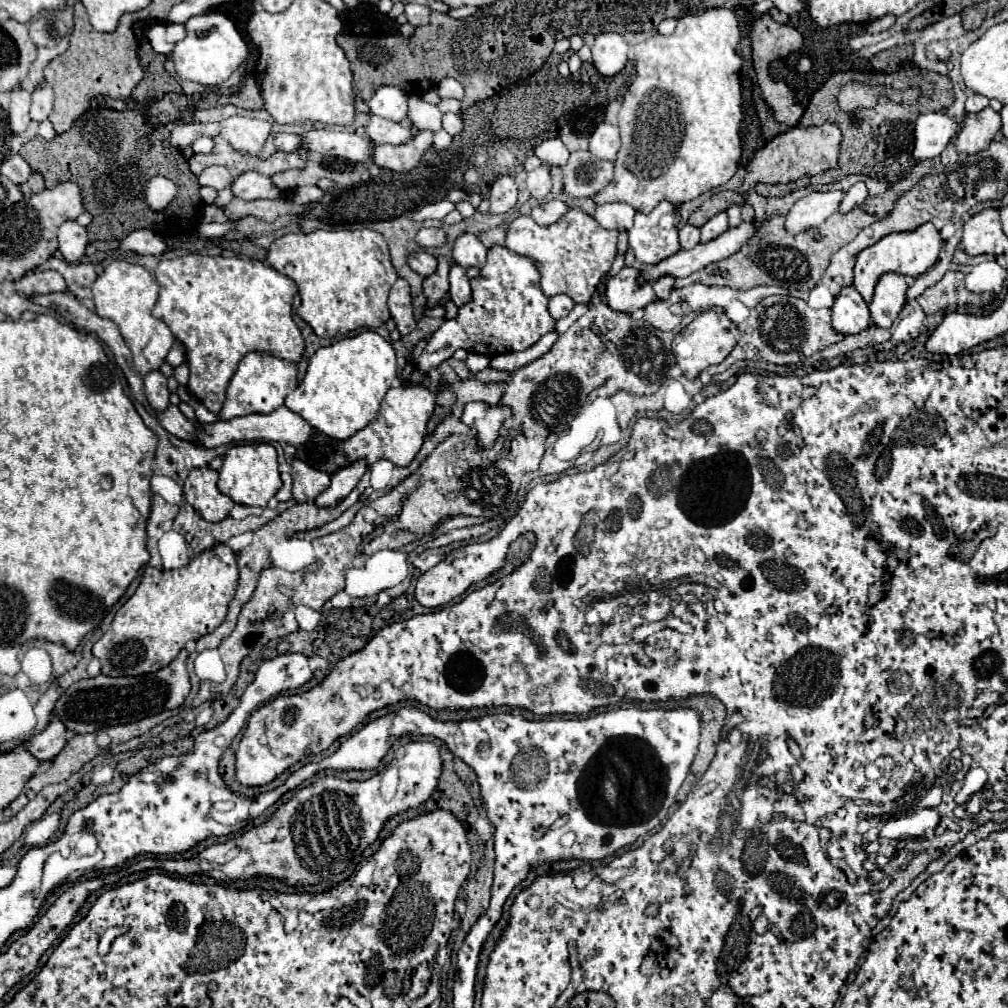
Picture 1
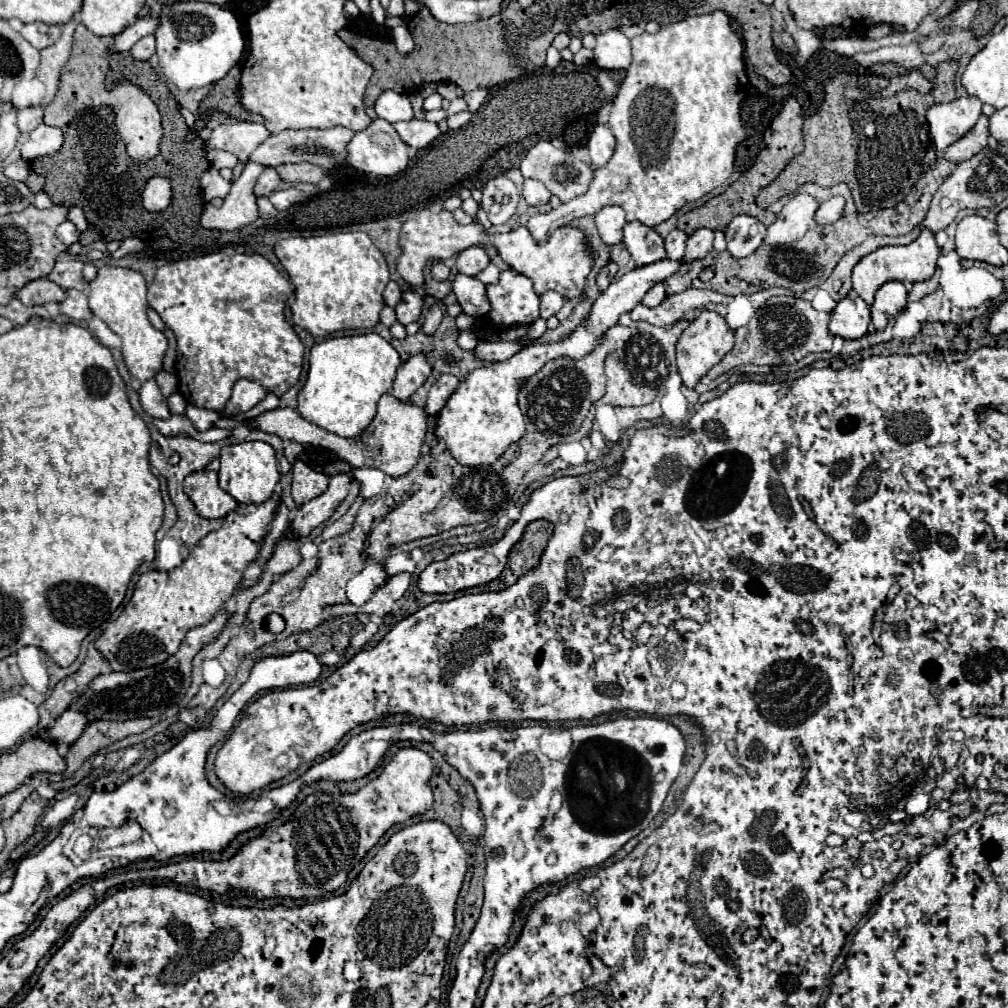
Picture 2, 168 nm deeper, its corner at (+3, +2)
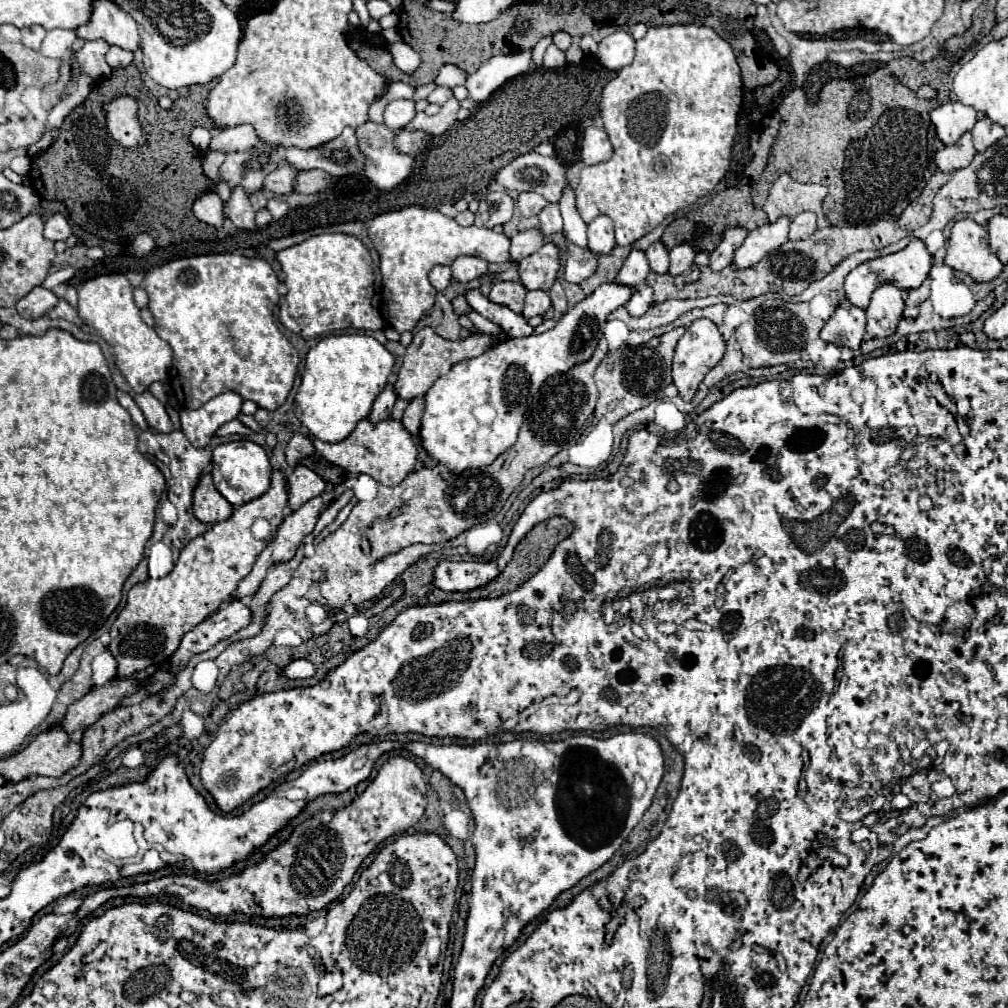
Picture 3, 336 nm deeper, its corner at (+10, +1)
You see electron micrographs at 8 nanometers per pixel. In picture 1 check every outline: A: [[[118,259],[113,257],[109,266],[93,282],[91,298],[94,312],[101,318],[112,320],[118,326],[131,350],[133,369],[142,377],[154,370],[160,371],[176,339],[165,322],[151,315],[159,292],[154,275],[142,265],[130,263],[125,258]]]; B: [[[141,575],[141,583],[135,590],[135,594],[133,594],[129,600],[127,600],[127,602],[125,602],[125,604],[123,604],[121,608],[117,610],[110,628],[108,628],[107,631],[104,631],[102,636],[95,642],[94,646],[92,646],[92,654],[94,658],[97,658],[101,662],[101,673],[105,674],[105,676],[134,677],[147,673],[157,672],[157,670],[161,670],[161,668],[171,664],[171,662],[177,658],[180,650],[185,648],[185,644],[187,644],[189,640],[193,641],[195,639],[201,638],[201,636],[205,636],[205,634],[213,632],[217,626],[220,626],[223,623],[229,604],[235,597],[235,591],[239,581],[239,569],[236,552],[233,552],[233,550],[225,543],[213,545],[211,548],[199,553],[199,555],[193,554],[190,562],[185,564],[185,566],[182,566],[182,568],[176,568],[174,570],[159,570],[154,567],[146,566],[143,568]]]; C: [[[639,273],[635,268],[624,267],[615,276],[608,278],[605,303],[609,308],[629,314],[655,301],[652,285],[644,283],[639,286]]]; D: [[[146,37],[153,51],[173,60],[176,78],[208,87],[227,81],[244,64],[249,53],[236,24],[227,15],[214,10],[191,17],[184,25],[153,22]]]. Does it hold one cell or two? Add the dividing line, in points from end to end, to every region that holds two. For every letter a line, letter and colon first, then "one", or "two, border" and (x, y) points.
A: one
B: one
C: one
D: two, border (184, 25), (184, 35), (172, 47), (170, 55)

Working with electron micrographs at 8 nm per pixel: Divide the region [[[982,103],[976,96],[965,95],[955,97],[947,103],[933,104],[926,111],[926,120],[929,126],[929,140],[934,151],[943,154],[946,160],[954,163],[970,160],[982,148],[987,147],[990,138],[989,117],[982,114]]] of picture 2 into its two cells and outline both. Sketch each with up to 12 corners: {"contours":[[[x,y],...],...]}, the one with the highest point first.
{"contours":[[[976,96],[955,97],[926,111],[929,140],[945,152],[982,114]],[[981,114],[974,127],[942,154],[954,163],[987,147],[989,117]]]}

